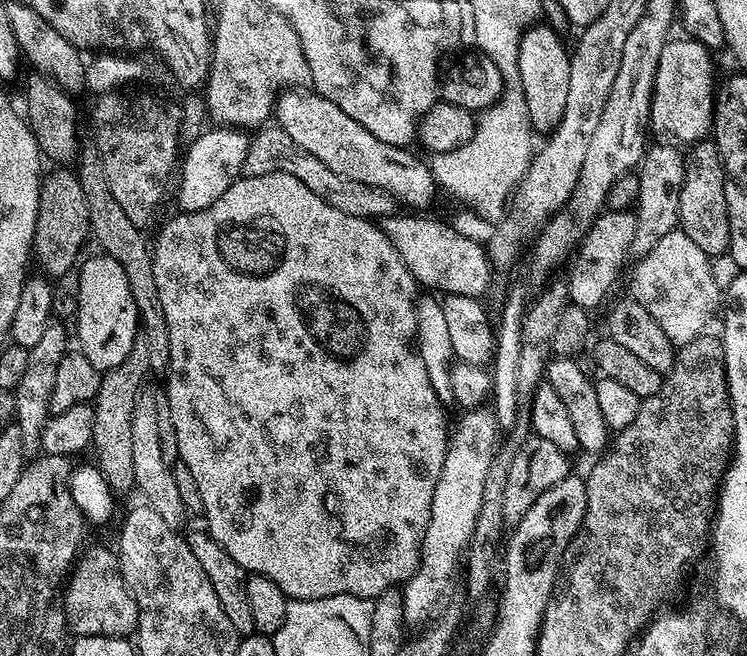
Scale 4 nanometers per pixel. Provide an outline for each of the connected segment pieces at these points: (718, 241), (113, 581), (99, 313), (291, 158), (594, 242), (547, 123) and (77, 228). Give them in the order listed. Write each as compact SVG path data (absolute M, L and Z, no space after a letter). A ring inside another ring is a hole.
M710 138L695 141L687 149L684 161L684 181L680 186L678 210L679 231L691 238L709 258L724 256L730 242L730 218L726 214L726 192L724 190L724 167L720 164L718 146Z
M92 548L86 552L75 561L64 588L62 607L71 635L131 637L136 631L140 611L124 585L119 555L108 548Z
M97 254L86 260L79 265L80 281L74 336L75 339L76 336L80 339L79 351L83 352L86 358L90 358L91 364L103 374L118 366L118 362L122 362L122 358L130 354L142 328L141 305L134 298L134 294L130 294L130 282L122 271L122 266L118 266L114 258Z
M264 126L251 137L244 163L244 172L250 176L261 176L262 174L290 174L298 178L318 198L330 202L330 206L342 210L342 214L354 214L363 220L372 220L373 218L383 218L391 216L397 211L398 204L393 196L386 190L378 186L366 186L366 182L354 182L354 178L346 178L342 174L334 174L326 162L321 162L319 158L314 158L310 150L302 150L290 134L286 134L279 126ZM257 135L257 136L256 136ZM377 216L377 217L376 217Z
M632 210L601 211L600 215L587 225L586 231L588 233L585 236L583 234L571 257L572 269L566 274L566 281L569 301L580 308L593 310L603 302L604 295L615 284L616 275L619 274L624 260L629 259L630 242L634 242L636 237L636 213Z
M537 22L522 34L518 46L518 74L533 133L551 134L562 122L566 98L570 95L570 52L564 49L559 31L547 22Z
M60 166L43 177L40 181L40 201L38 218L32 239L34 260L41 264L49 277L63 274L67 268L77 267L81 259L80 247L84 239L90 236L90 206L86 206L86 194L82 194L80 180L75 171ZM68 171L68 172L67 172ZM80 256L80 257L79 257ZM77 259L77 260L76 260Z

